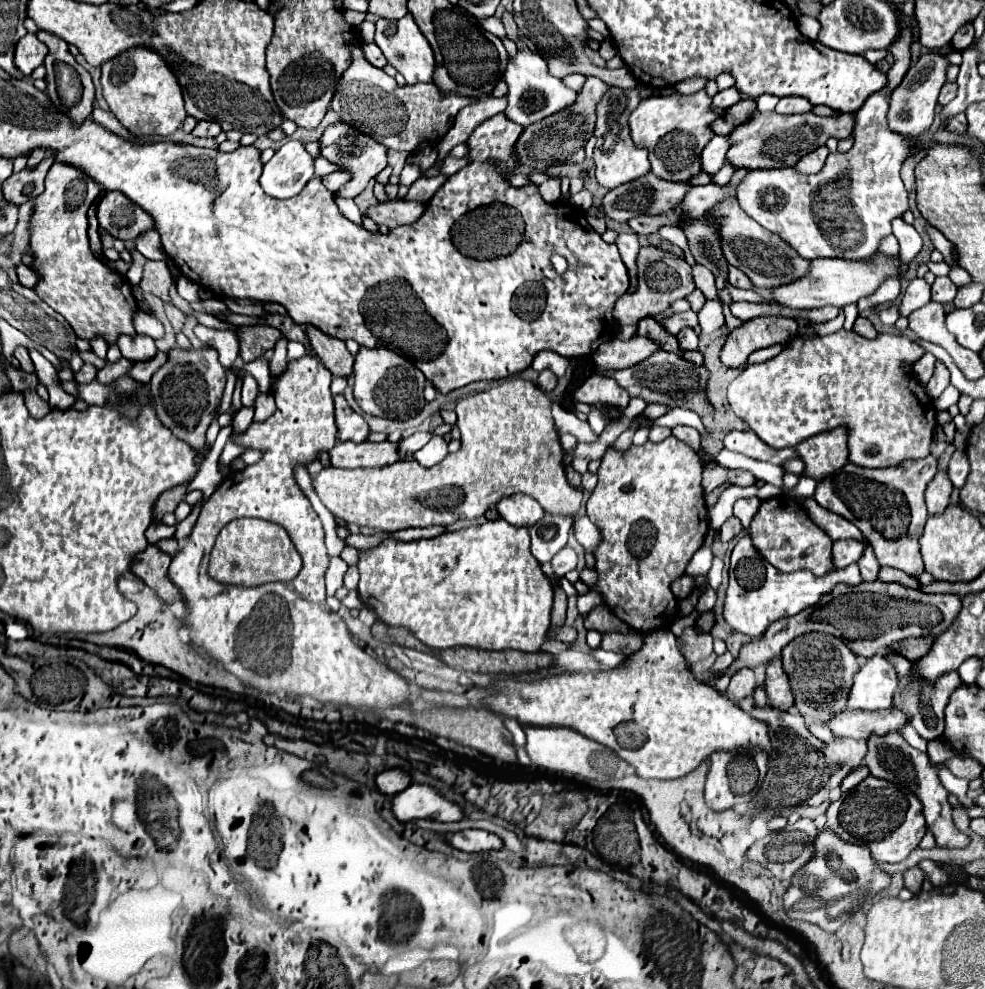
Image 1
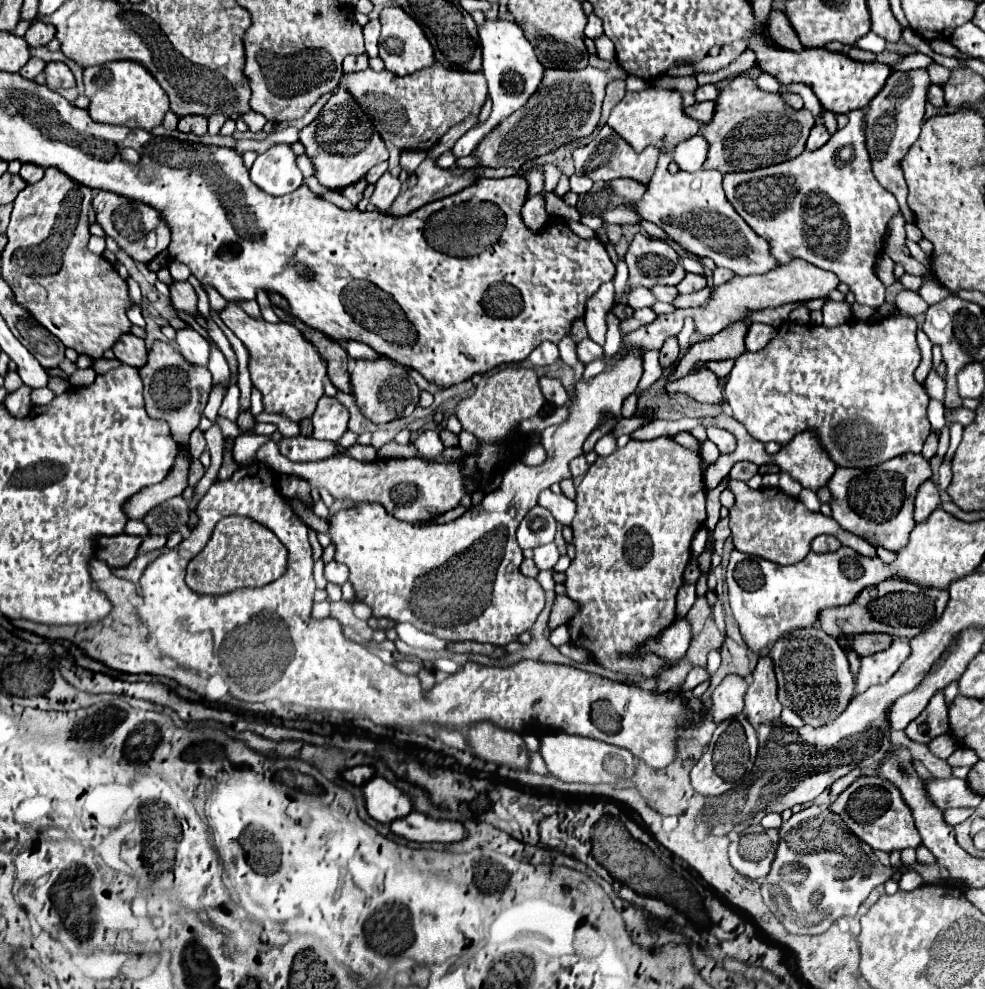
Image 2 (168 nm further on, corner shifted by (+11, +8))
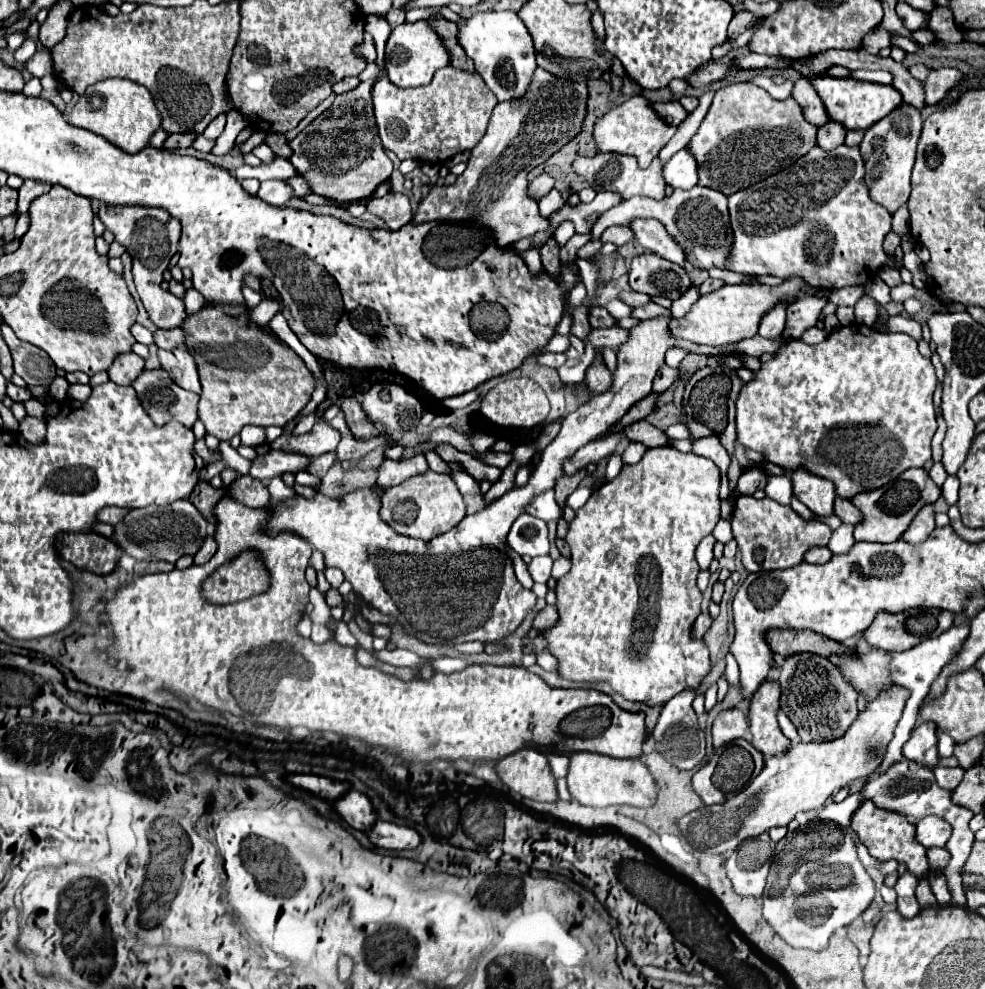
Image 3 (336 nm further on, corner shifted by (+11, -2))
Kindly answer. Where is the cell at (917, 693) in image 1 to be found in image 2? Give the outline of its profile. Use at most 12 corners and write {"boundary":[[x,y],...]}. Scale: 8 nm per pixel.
{"boundary":[[944,692],[908,724],[906,734],[918,744],[948,732]]}

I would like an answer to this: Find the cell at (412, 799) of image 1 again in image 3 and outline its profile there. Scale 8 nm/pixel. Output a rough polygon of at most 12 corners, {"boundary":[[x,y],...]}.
{"boundary":[[350,790],[334,810],[356,830],[370,830],[378,812],[370,798]]}

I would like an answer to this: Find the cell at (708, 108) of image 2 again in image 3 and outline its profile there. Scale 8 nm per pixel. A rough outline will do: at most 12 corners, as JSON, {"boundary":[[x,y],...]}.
{"boundary":[[678,100],[654,102],[654,110],[672,126],[688,118]]}

